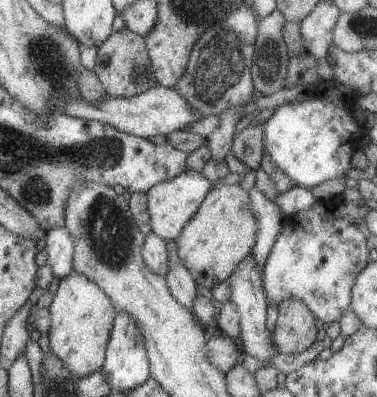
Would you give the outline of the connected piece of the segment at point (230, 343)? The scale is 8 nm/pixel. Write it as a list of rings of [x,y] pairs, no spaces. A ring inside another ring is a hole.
[[[208,336],[205,342],[207,360],[220,372],[227,373],[234,365],[240,362],[243,355],[240,342],[229,336]]]

